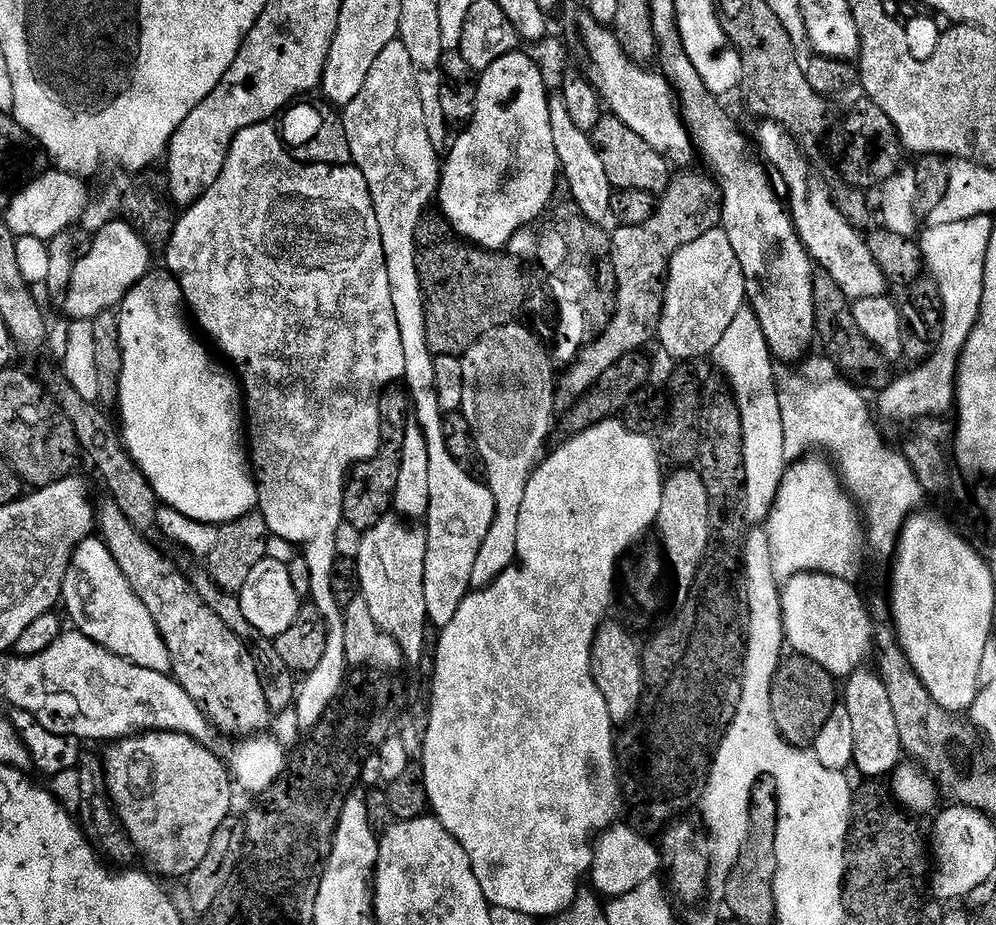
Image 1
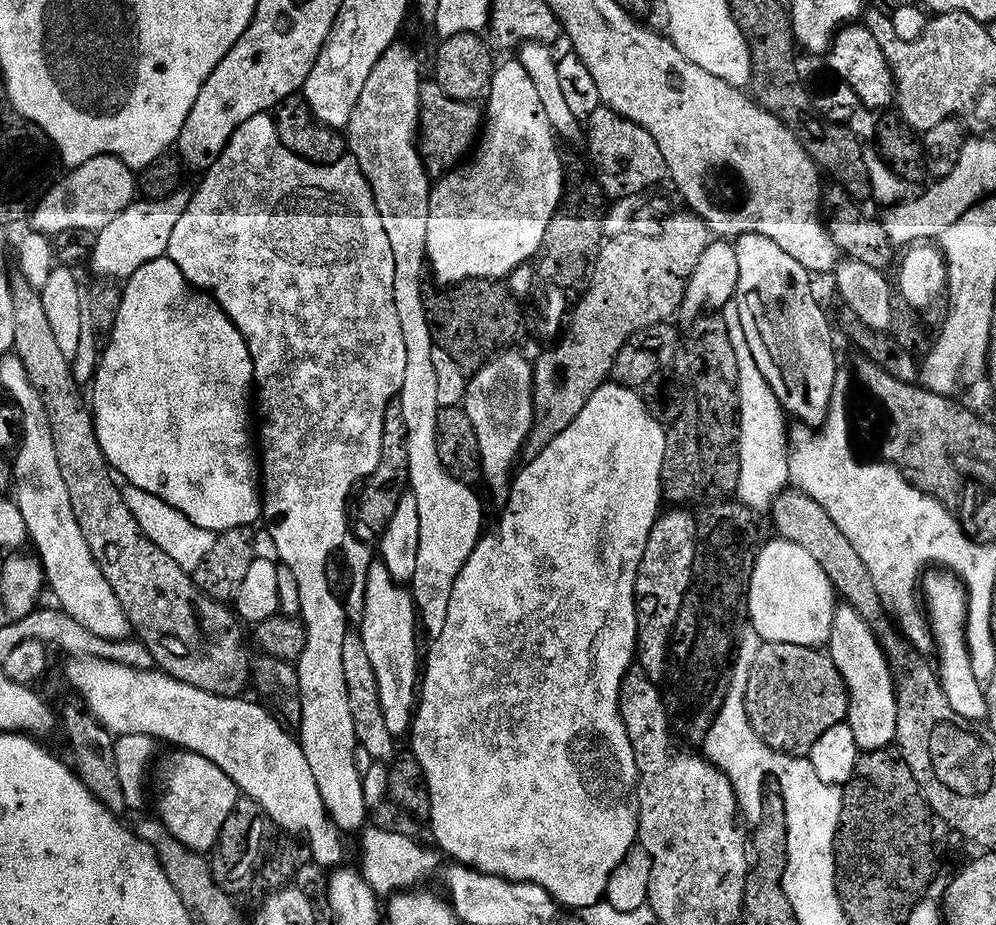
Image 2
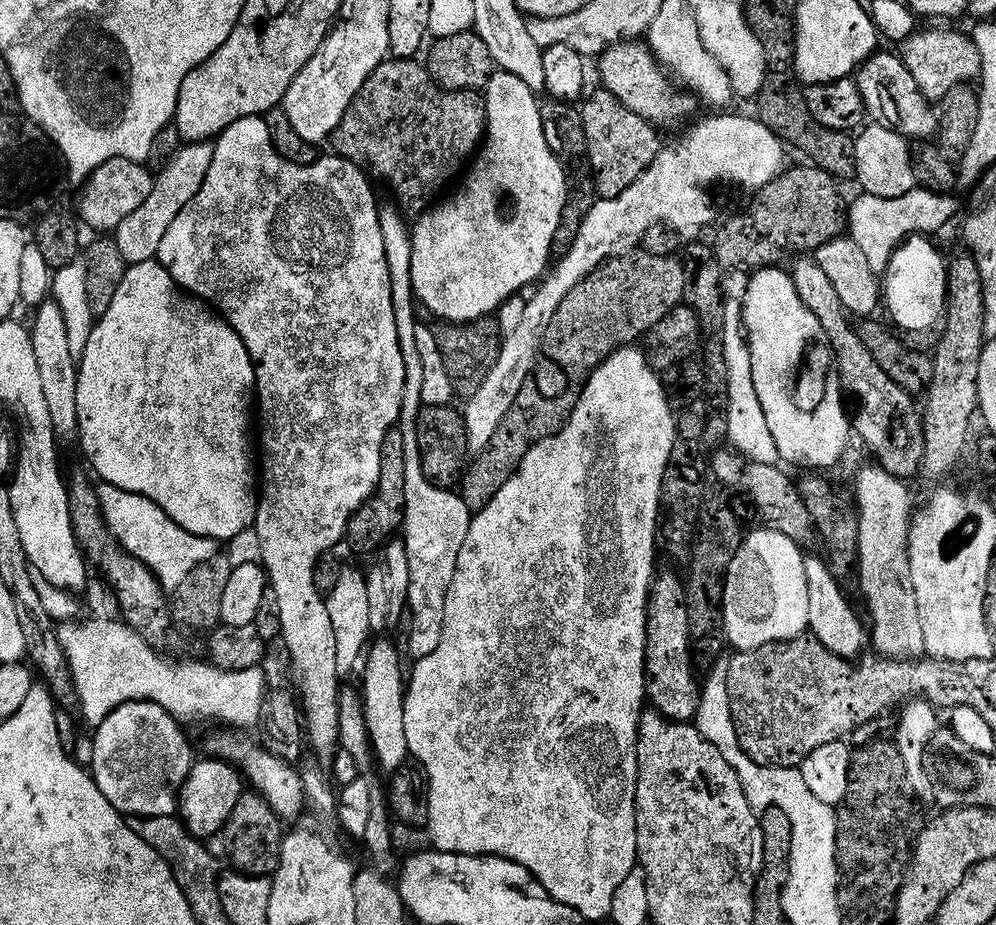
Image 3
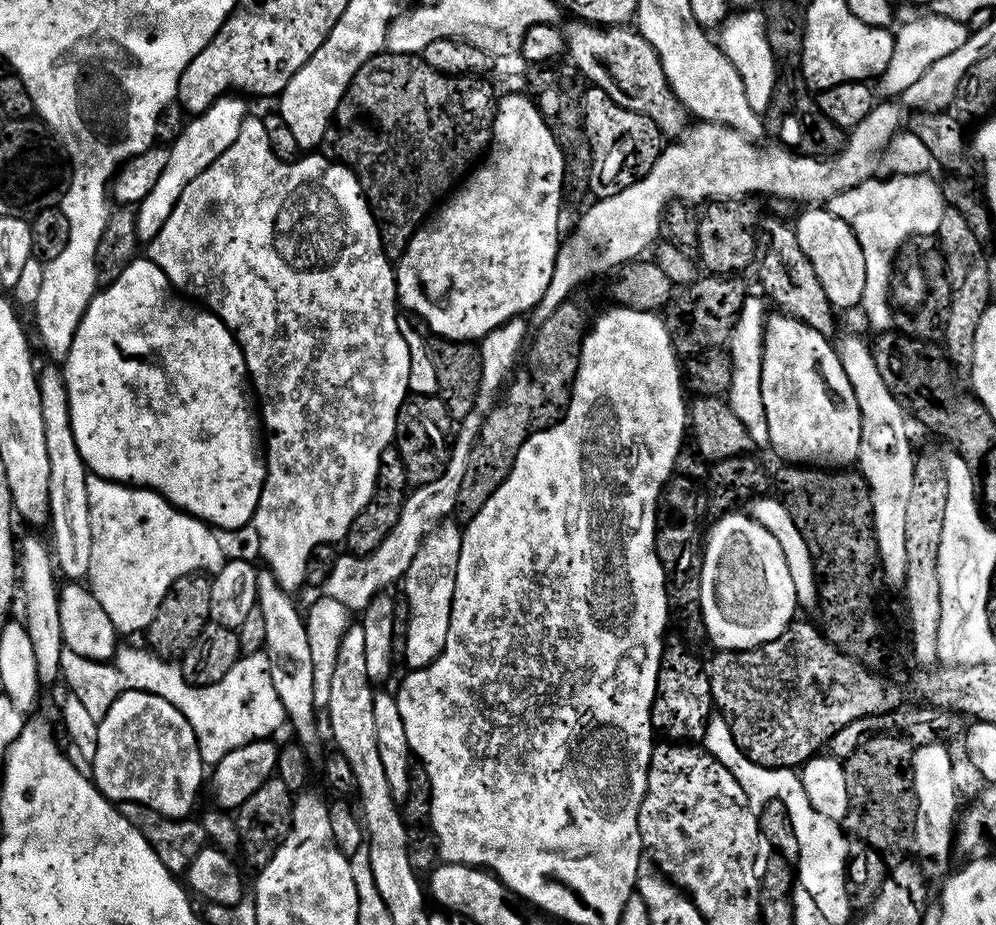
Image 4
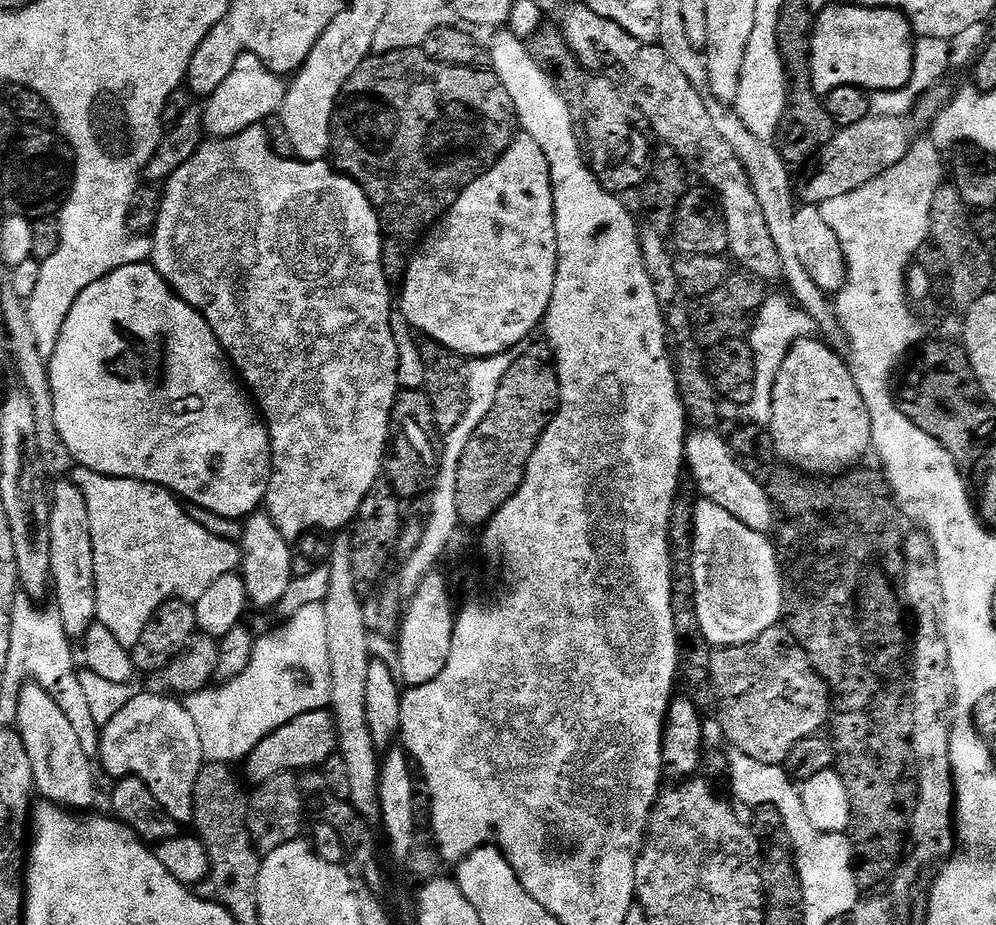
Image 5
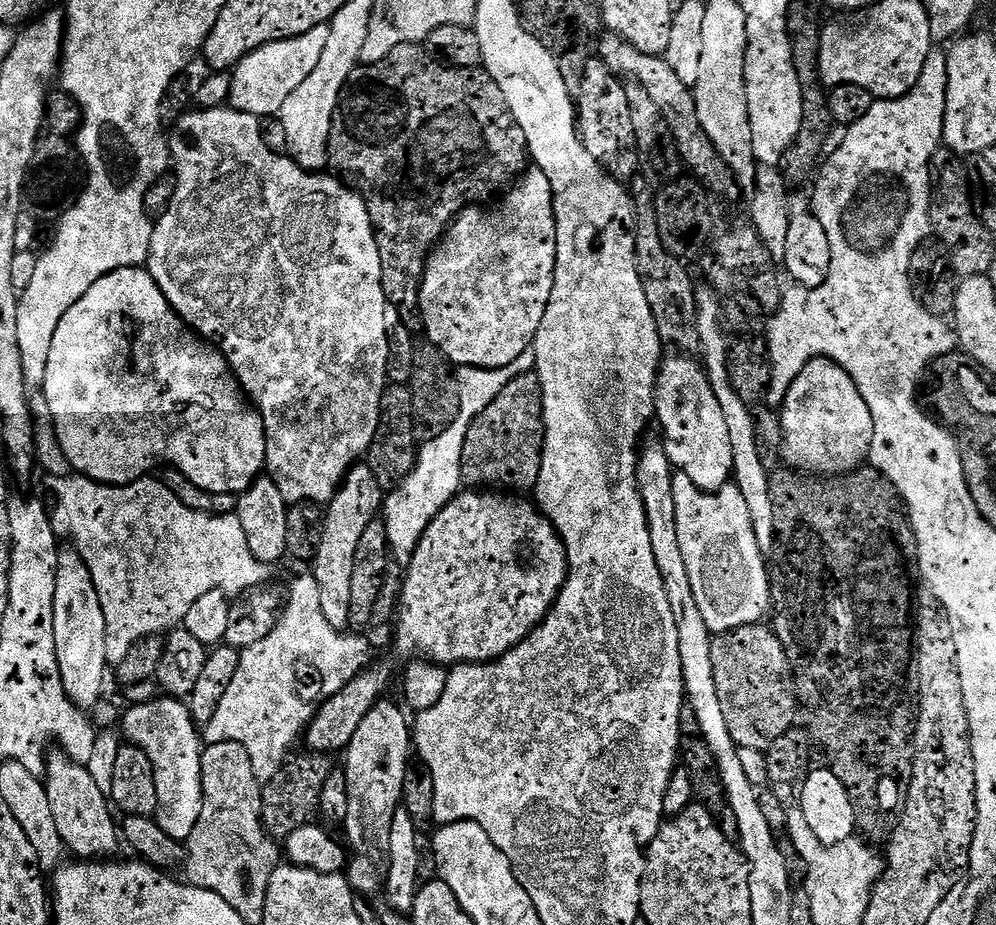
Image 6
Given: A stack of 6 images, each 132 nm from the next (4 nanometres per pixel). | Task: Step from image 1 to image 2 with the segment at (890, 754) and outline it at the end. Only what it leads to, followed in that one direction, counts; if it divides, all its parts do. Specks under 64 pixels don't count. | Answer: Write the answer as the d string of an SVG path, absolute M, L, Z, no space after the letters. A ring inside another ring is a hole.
M837 607L832 638L826 648L848 688L846 722L850 730L854 730L854 742L858 742L861 753L891 749L895 745L898 730L896 680L894 669L888 663L874 629L857 614L855 608Z

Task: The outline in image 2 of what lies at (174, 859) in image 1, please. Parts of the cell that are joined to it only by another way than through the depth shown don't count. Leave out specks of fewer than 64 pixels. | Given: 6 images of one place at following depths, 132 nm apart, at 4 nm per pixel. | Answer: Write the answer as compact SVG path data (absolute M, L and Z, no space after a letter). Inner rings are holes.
M176 750L171 754L173 756L166 757L160 768L160 789L156 792L155 815L182 846L186 846L191 852L211 853L222 834L222 826L226 826L226 818L230 818L234 806L242 799L242 793L229 776L222 774L222 770L214 766L214 762L183 750Z

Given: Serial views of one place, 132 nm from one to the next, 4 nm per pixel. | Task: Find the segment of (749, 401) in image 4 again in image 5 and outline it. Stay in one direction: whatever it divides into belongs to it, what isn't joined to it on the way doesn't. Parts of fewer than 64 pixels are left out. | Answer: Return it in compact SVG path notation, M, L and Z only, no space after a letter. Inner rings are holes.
M769 295L760 307L760 314L756 317L750 329L750 343L752 345L752 357L754 358L754 390L750 402L746 406L751 423L763 425L772 418L772 391L778 370L786 358L786 354L792 345L801 338L813 335L814 323L800 307L787 295Z

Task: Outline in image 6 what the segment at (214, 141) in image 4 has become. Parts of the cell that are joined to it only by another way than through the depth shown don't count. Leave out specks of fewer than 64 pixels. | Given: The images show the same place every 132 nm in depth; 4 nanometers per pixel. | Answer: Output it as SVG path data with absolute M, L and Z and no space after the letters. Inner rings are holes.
M328 24L314 26L314 30L306 30L306 34L279 40L261 48L255 48L246 58L242 58L235 68L231 69L232 85L230 86L231 107L246 114L254 114L261 118L275 117L282 110L286 98L310 78L314 66L326 51L326 42L330 38Z

